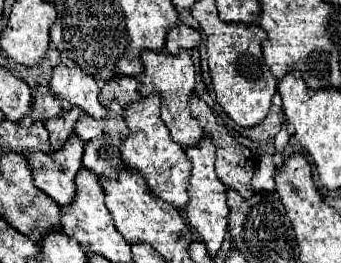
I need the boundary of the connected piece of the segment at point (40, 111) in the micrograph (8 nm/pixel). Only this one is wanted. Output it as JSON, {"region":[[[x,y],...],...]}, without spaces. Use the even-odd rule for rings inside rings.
{"region":[[[49,86],[33,88],[35,104],[31,104],[29,118],[31,122],[47,122],[47,118],[55,118],[61,112],[61,100],[51,92]]]}

